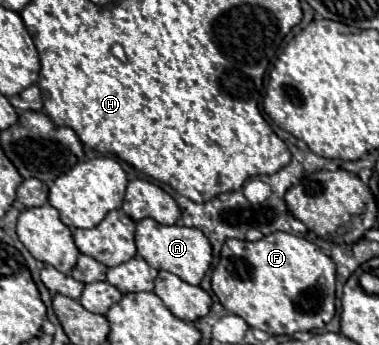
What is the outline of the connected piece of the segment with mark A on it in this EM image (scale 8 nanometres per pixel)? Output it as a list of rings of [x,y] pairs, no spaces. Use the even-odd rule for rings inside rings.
[[[144,218],[136,224],[136,248],[138,248],[138,254],[152,268],[168,270],[194,286],[200,284],[202,276],[212,264],[212,246],[208,244],[208,238],[198,228],[188,228],[188,226],[178,226],[178,224],[164,226],[152,218]]]

